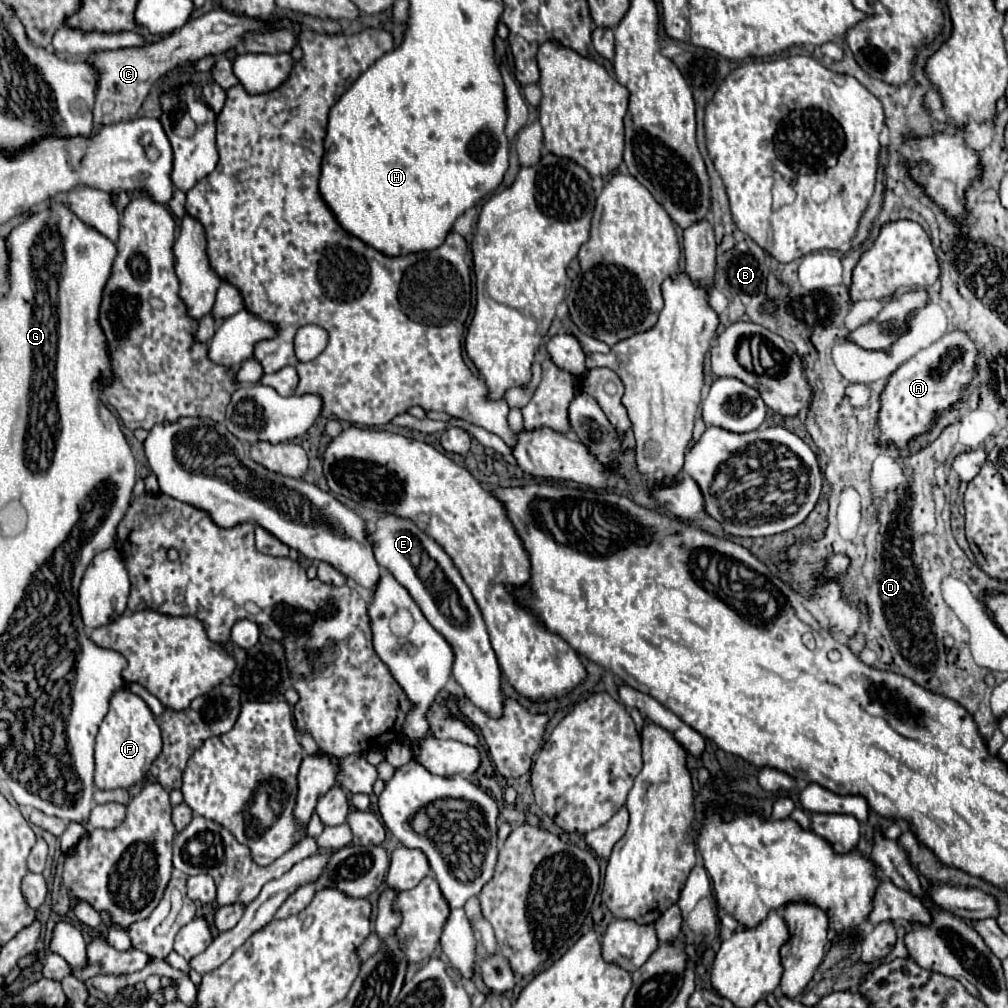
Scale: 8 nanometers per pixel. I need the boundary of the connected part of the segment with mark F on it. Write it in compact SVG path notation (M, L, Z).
M127 688L117 690L109 700L109 712L95 740L95 786L101 790L129 788L143 780L151 762L161 752L161 730L149 706Z

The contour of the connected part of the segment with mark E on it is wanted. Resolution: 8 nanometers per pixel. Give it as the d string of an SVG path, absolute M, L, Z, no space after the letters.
M379 514L375 530L367 532L367 540L373 546L375 560L387 568L403 588L407 588L431 626L451 644L455 652L453 676L465 690L465 696L489 716L499 718L503 708L499 662L491 648L479 606L449 554L435 540L423 534L415 522L395 514Z

